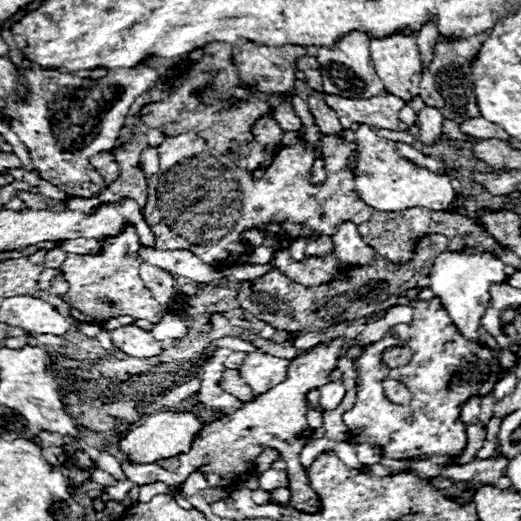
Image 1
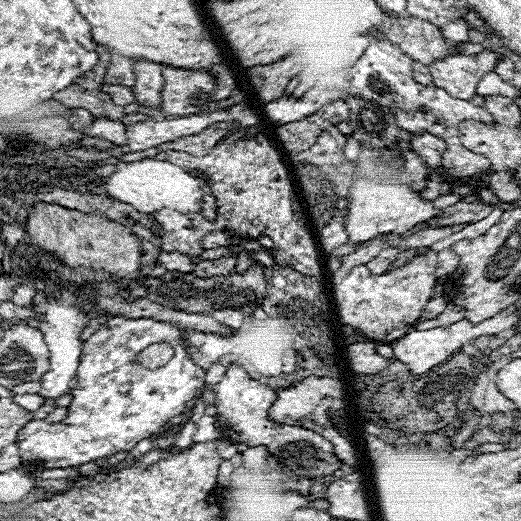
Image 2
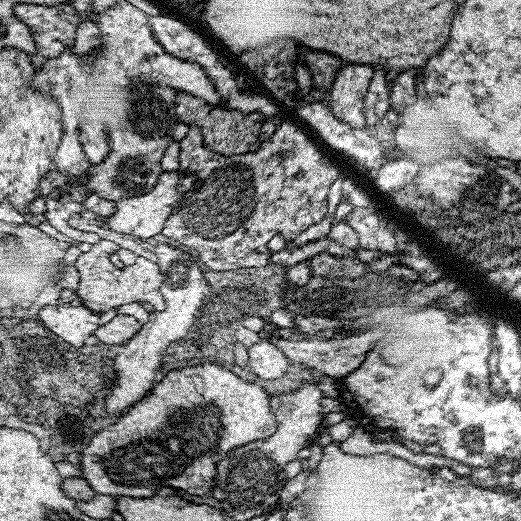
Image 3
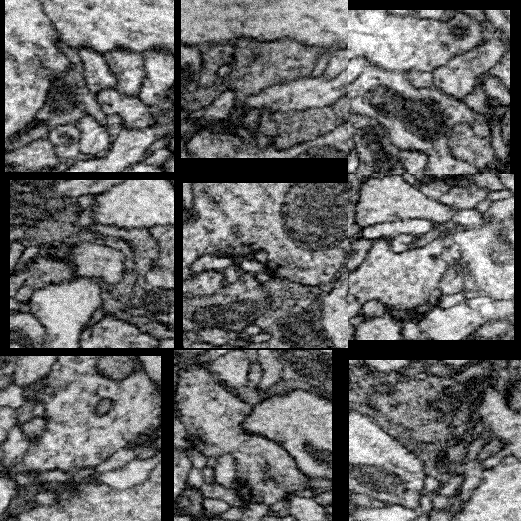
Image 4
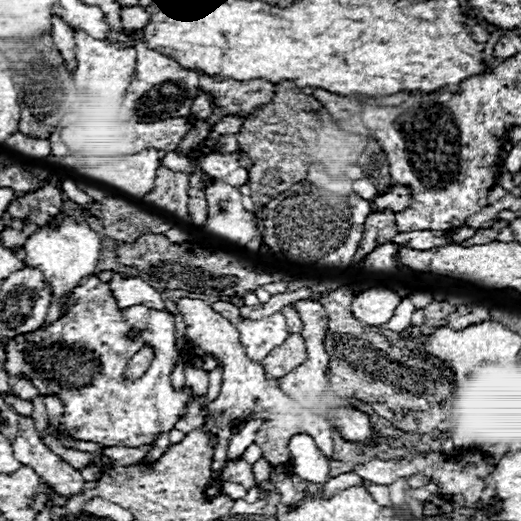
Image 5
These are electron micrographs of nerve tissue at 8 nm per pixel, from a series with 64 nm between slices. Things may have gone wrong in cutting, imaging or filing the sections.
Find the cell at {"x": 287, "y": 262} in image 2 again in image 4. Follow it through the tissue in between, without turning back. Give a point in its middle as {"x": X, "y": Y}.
{"x": 318, "y": 219}

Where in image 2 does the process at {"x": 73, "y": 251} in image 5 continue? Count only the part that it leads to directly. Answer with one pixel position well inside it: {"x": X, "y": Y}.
{"x": 62, "y": 325}

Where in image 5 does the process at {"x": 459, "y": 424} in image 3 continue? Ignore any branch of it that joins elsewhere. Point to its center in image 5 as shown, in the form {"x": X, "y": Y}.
{"x": 84, "y": 355}

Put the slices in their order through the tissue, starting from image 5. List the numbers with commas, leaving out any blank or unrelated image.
5, 1, 4, 2, 3

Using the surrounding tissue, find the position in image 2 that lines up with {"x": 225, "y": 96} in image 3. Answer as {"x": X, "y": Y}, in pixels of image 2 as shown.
{"x": 298, "y": 108}

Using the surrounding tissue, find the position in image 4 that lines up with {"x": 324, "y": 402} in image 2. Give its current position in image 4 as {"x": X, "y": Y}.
{"x": 292, "y": 412}

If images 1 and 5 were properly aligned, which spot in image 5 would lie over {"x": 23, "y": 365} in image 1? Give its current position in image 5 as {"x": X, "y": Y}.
{"x": 494, "y": 350}

